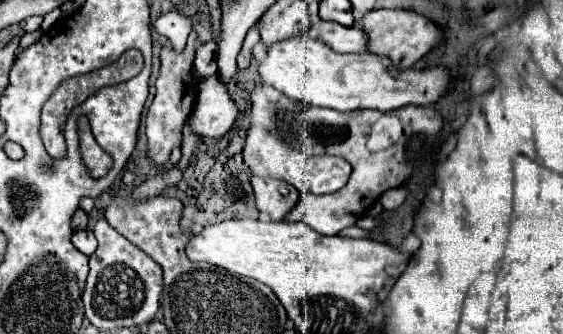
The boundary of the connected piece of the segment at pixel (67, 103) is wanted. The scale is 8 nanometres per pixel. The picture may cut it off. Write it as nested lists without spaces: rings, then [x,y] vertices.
[[[103,67],[101,71],[93,71],[87,75],[77,75],[77,77],[69,77],[65,79],[57,91],[45,101],[43,105],[43,113],[41,113],[41,139],[43,145],[47,149],[47,153],[51,157],[63,157],[65,155],[65,139],[63,139],[63,129],[65,129],[65,121],[69,117],[69,111],[77,105],[81,105],[89,95],[97,93],[101,87],[105,85],[113,85],[113,83],[121,83],[121,79],[117,79],[113,67]]]

